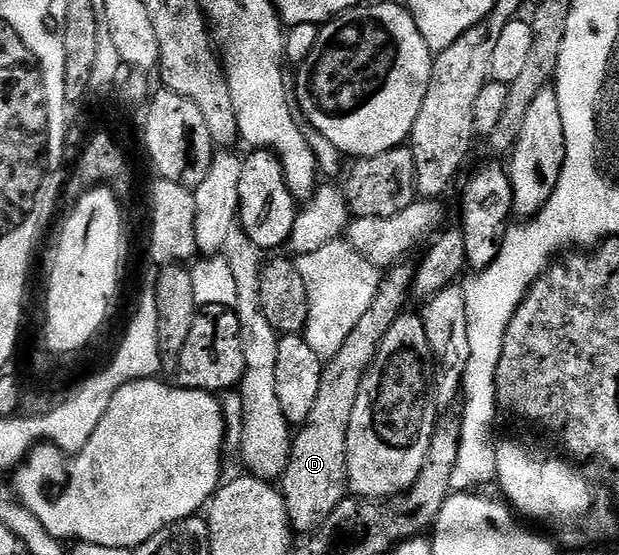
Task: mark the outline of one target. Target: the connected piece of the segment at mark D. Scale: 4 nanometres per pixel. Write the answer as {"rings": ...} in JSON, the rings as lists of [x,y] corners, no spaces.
{"rings":[[[410,263],[391,265],[382,275],[382,282],[372,299],[372,305],[352,327],[344,347],[323,364],[320,391],[316,403],[303,425],[297,426],[290,447],[290,462],[280,478],[280,492],[295,534],[309,535],[330,521],[332,511],[348,496],[348,423],[352,423],[352,407],[360,395],[360,383],[378,350],[378,344],[388,335],[388,327],[396,323],[403,312],[402,304],[412,289],[415,266]]]}

